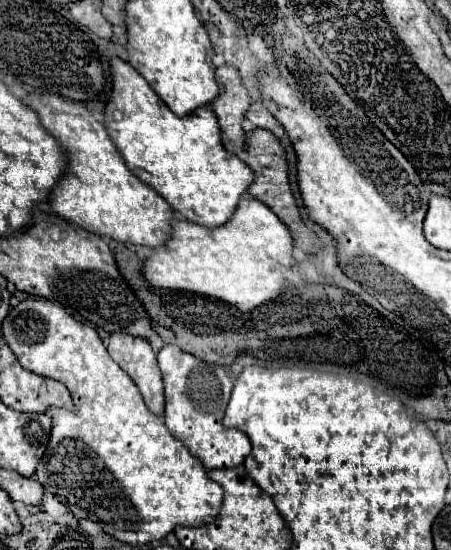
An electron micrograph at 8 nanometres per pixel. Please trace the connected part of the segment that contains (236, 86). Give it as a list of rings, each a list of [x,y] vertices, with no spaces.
[[[230,64],[216,68],[216,82],[220,86],[220,94],[210,102],[210,108],[220,124],[222,144],[228,152],[242,154],[244,130],[240,124],[248,110],[248,92],[242,86],[240,74]]]

